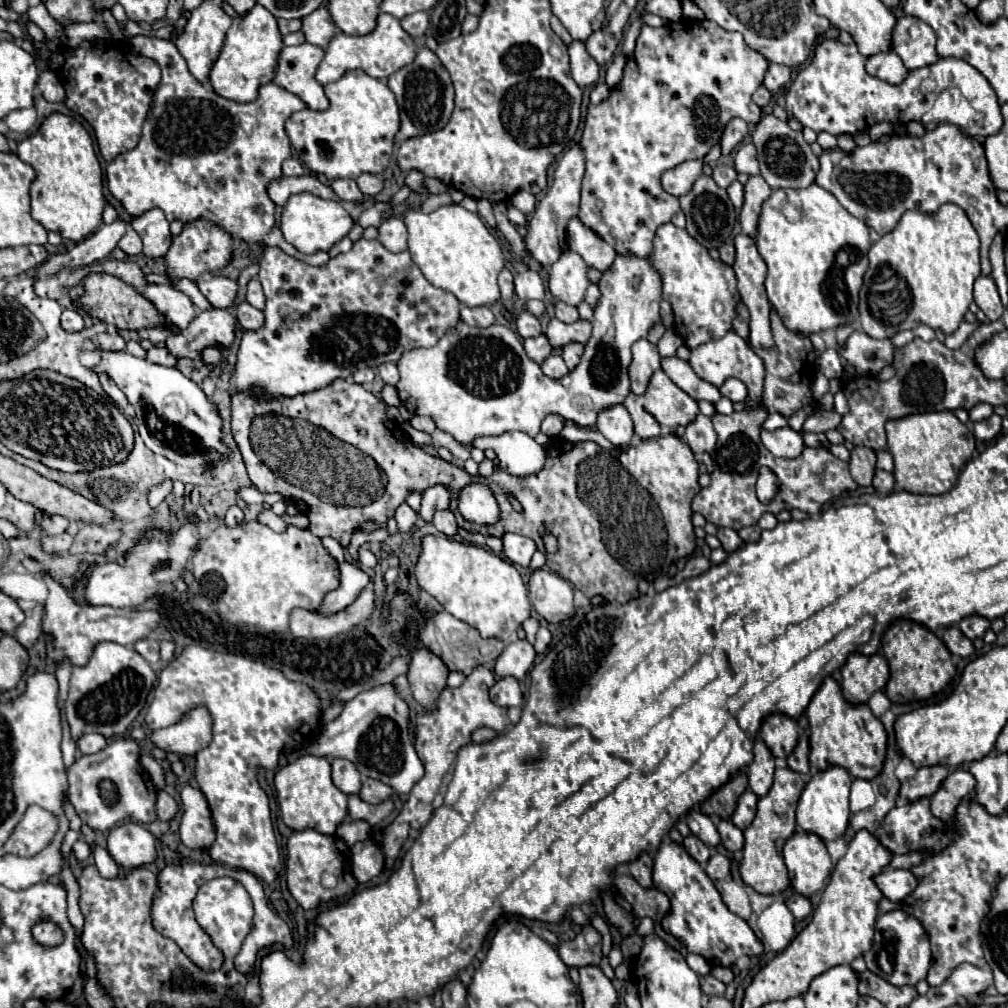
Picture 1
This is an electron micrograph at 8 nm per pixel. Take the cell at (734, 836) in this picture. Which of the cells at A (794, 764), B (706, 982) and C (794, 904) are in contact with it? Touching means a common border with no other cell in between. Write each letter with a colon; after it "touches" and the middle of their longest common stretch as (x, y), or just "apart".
A: apart
B: apart
C: apart

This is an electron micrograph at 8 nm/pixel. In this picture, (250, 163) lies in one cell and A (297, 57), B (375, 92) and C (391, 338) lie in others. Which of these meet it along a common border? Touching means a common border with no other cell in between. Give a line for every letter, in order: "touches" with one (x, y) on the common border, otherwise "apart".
A: touches (291, 93)
B: touches (287, 132)
C: touches (296, 257)

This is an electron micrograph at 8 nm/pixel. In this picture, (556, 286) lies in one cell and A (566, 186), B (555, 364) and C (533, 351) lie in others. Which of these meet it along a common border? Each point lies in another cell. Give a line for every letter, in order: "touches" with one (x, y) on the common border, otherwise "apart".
A: touches (557, 259)
B: apart
C: apart

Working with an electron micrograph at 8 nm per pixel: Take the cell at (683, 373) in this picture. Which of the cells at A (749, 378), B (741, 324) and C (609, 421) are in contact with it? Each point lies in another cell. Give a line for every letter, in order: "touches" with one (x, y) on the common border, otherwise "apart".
A: touches (700, 377)
B: apart
C: apart

